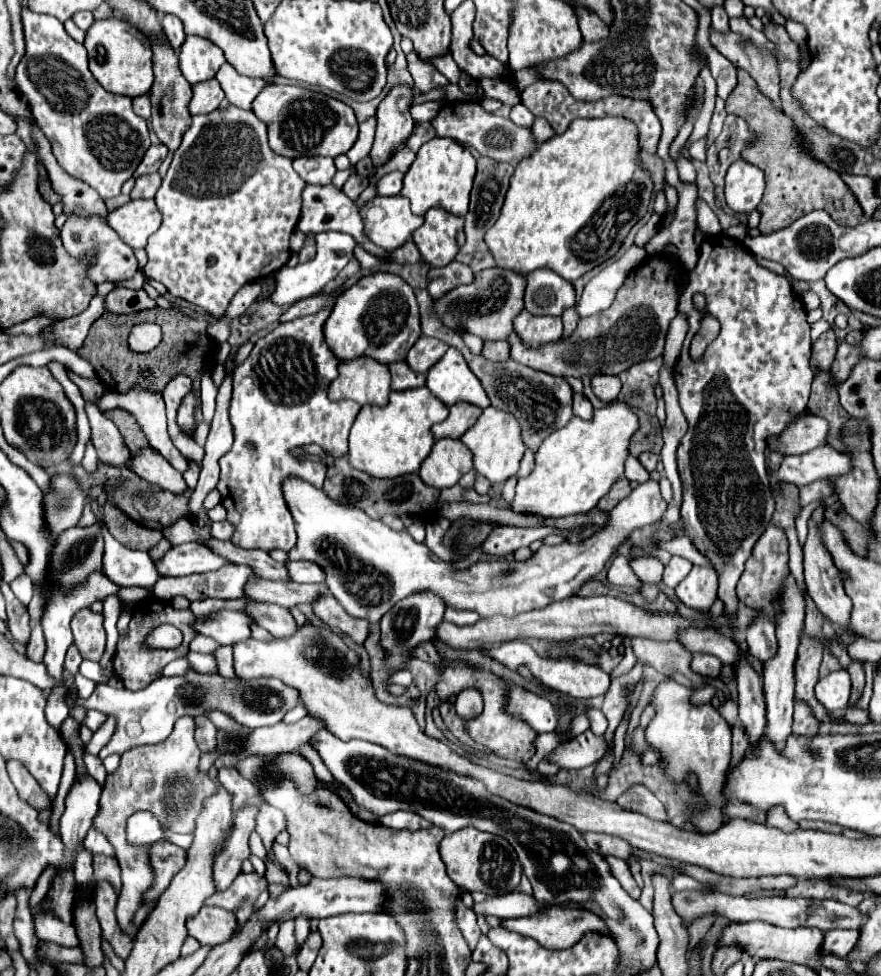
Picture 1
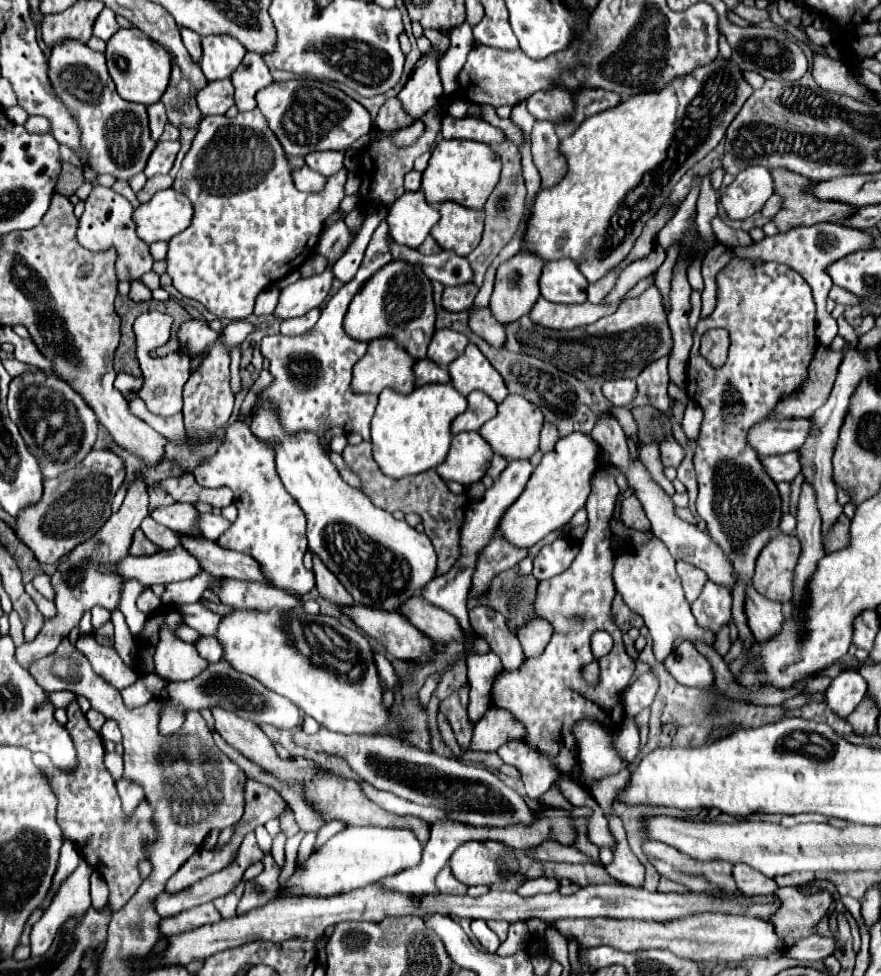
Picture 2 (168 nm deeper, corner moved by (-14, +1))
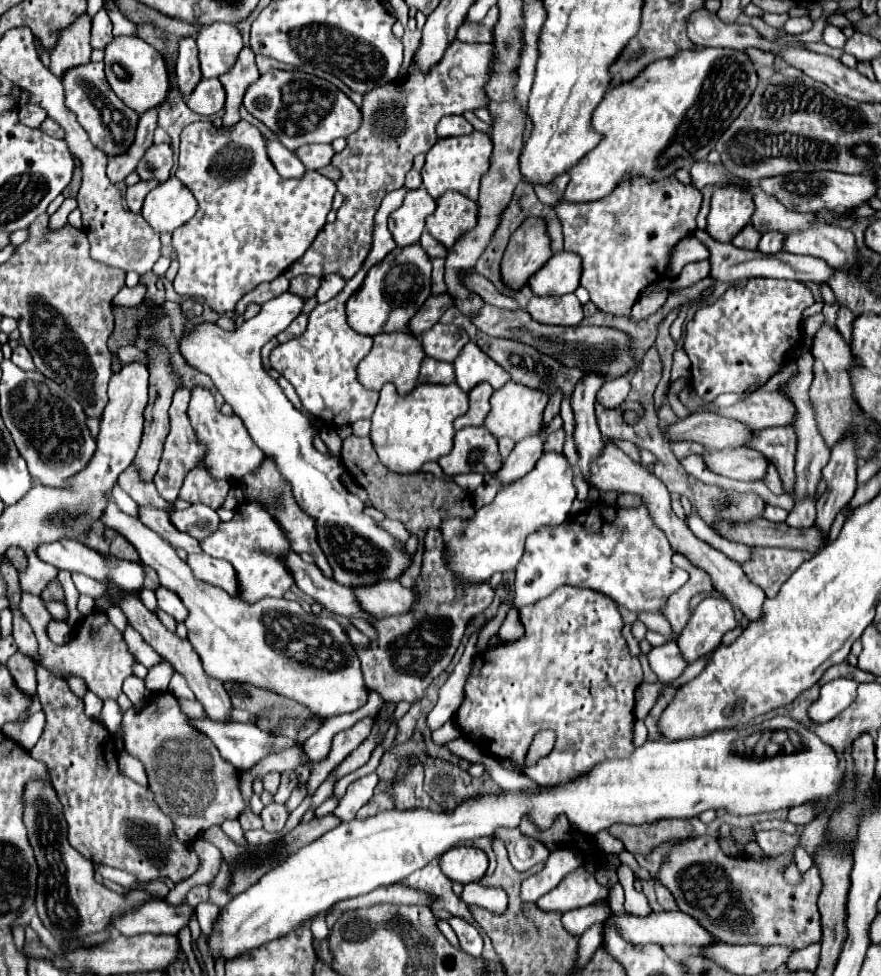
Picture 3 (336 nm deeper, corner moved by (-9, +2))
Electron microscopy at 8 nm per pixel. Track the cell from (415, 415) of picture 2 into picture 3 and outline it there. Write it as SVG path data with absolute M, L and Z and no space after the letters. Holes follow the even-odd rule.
M392 383L380 391L380 401L372 415L370 439L380 461L396 473L416 473L426 461L438 461L452 451L454 419L468 409L468 395L456 385L418 385L408 395L398 395Z

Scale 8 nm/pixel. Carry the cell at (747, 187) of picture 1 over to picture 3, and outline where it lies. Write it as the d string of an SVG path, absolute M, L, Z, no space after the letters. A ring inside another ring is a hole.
M718 187L714 189L706 233L722 243L728 243L742 231L754 213L754 203L746 189Z

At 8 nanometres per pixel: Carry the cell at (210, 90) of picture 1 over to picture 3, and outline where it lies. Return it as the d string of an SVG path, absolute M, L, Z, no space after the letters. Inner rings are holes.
M202 79L186 99L186 105L198 115L214 115L224 107L224 99L226 93L218 79Z

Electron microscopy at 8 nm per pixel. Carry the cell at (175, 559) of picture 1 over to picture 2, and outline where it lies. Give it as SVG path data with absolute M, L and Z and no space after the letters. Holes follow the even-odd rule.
M177 546L173 550L159 550L153 556L127 556L121 564L107 566L107 570L119 572L123 580L137 578L139 582L153 586L189 580L199 574L201 566L183 550L183 546Z

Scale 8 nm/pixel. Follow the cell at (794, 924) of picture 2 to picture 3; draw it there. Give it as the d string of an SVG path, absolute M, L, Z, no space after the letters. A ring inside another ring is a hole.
M704 835L704 837L694 837L690 841L682 841L672 845L662 869L660 869L660 883L670 889L670 893L676 899L676 905L682 913L688 913L694 917L716 941L720 943L732 943L732 945L746 945L746 943L756 943L756 945L786 945L792 949L802 949L806 945L812 945L820 941L822 929L820 929L820 913L816 907L822 881L818 875L816 867L810 867L806 873L802 873L802 879L798 885L790 885L784 879L786 867L792 863L792 853L786 851L782 855L756 861L750 857L728 857L716 837Z

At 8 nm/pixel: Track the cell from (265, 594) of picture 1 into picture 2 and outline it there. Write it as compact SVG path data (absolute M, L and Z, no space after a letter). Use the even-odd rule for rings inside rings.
M189 536L181 538L181 546L187 548L201 562L203 570L207 570L213 576L227 576L227 578L271 584L267 582L267 578L263 578L261 566L255 564L253 558L247 554L223 550L215 542L207 542L201 538L189 538Z

